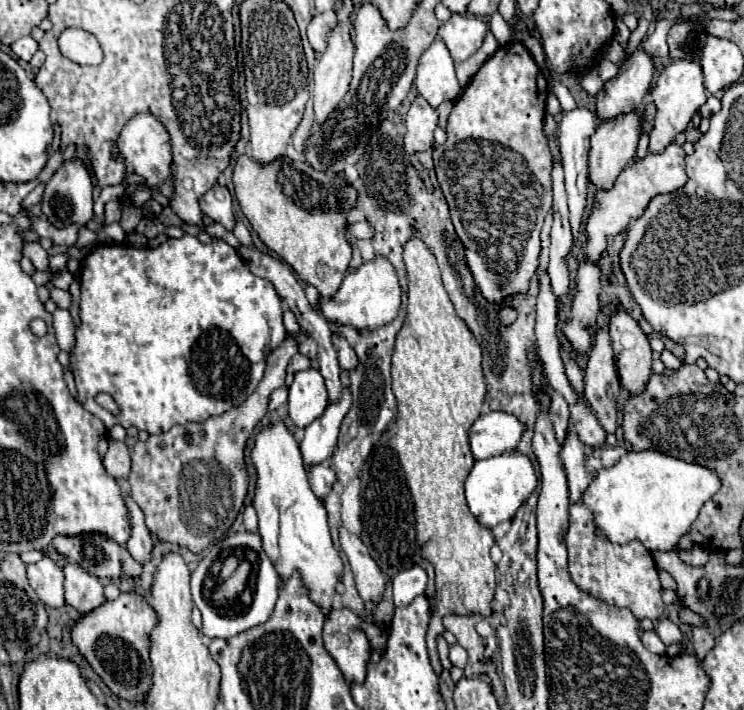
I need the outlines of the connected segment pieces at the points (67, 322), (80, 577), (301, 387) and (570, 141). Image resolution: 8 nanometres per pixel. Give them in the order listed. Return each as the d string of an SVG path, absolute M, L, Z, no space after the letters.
M55 310L53 326L55 326L55 338L57 338L59 348L71 354L71 350L75 348L75 324L69 310Z
M53 546L47 550L47 556L61 568L61 572L65 576L65 582L63 582L65 600L67 600L67 604L75 606L79 610L79 614L87 614L105 602L103 584L97 576L79 568L79 564L69 562Z
M303 370L295 374L289 386L289 418L295 426L305 428L317 420L327 408L327 390L319 370Z
M575 108L571 112L563 114L563 120L559 122L559 144L561 144L561 156L563 156L563 168L565 168L565 188L569 194L569 210L571 210L571 228L573 236L581 236L583 226L583 214L587 204L587 176L589 176L589 138L595 132L595 114L587 108Z

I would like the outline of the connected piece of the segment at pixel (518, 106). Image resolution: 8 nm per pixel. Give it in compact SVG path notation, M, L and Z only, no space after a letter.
M513 40L501 46L471 82L463 88L461 96L447 122L447 140L433 148L433 162L439 186L447 200L451 220L459 240L465 246L465 260L473 274L475 286L481 296L497 306L501 324L513 324L517 310L505 304L507 298L527 294L529 282L537 272L539 258L539 232L547 212L551 210L551 152L547 140L543 140L543 116L545 116L547 80L525 44Z

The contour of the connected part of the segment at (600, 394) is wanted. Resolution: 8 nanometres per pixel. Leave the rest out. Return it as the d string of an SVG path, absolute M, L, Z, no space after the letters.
M597 330L595 344L585 368L585 398L605 432L617 428L617 396L621 384L613 362L613 350L607 330Z

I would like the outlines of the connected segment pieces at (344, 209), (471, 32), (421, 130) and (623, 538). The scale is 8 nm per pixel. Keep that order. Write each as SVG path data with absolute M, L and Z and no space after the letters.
M245 154L239 156L233 168L233 186L235 196L241 204L241 212L259 234L263 244L281 260L285 260L303 282L315 286L321 296L333 296L339 290L343 276L347 274L347 266L351 260L351 246L345 238L345 214L355 206L357 192L351 186L343 184L341 178L329 178L327 174L313 170L305 160L291 160L287 156L281 156L269 164L261 164Z
M453 14L447 24L439 28L439 38L447 44L455 62L463 62L475 54L481 48L485 34L487 24L475 16L465 14Z
M415 96L405 116L405 148L407 152L421 152L433 146L433 130L437 126L437 112L423 96Z
M643 450L643 452L627 452L619 458L617 464L609 468L597 470L591 484L581 496L581 502L591 510L595 534L605 536L609 542L615 544L627 544L631 540L639 540L647 550L671 550L677 548L679 536L691 528L695 522L699 508L719 490L719 478L709 468L703 468L699 464L687 464L679 458L659 454L655 450Z

